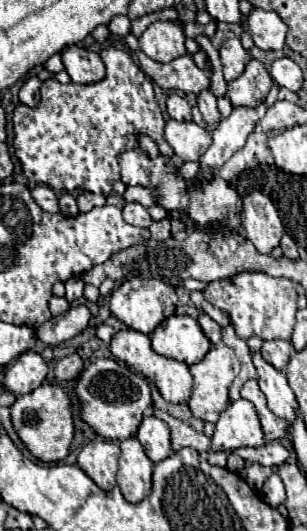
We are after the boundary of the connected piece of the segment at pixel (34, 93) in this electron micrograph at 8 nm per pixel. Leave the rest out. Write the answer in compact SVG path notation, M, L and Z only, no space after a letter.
M34 76L34 78L30 78L24 86L22 86L22 90L20 90L20 102L22 104L26 104L26 106L30 106L30 108L36 108L38 104L40 104L40 86L42 86L42 82Z

